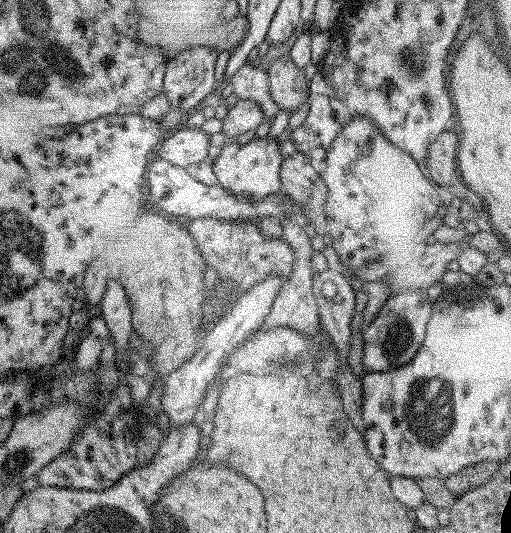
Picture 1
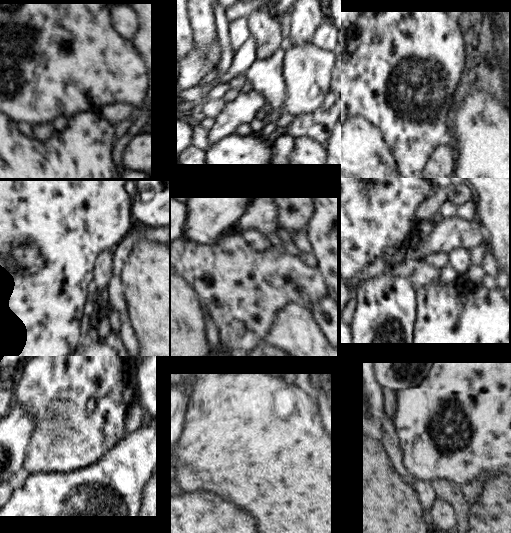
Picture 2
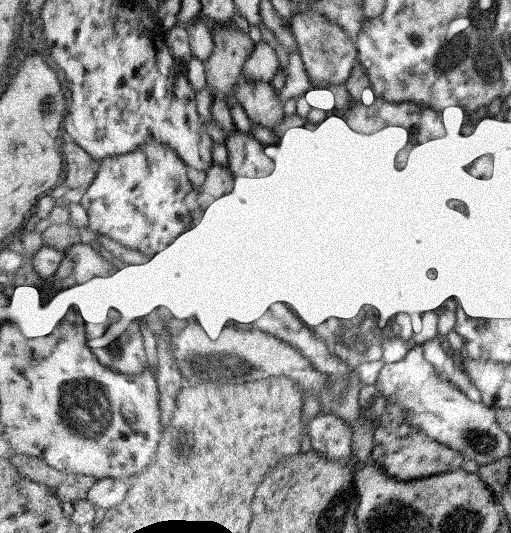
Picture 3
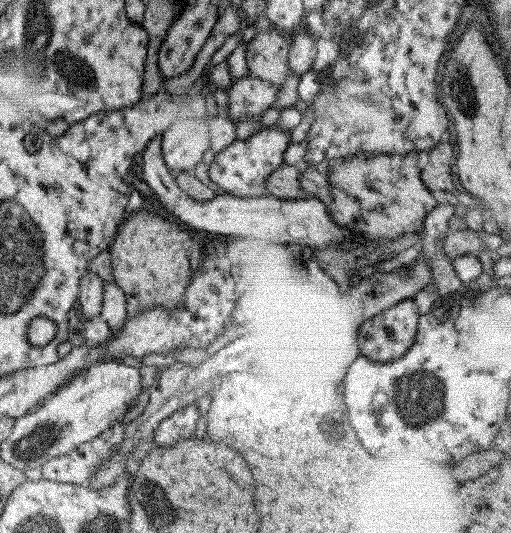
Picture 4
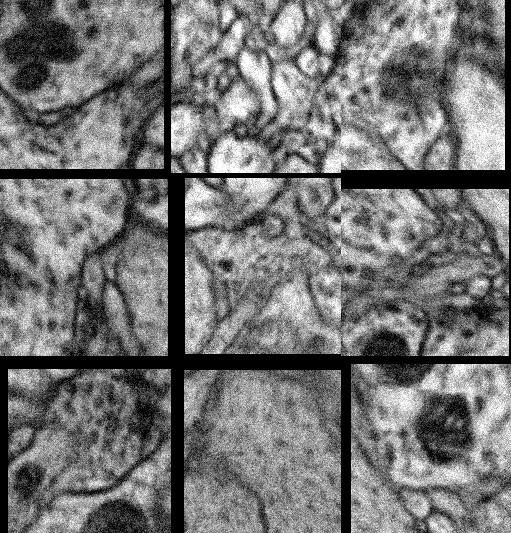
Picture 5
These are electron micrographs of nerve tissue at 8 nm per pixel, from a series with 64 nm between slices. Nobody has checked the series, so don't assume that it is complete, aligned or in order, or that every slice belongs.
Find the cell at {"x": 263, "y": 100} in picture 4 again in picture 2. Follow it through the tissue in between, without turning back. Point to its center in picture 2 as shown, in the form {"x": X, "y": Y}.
{"x": 243, "y": 108}

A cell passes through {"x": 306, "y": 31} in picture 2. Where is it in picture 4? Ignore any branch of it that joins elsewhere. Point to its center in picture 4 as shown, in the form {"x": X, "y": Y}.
{"x": 285, "y": 10}

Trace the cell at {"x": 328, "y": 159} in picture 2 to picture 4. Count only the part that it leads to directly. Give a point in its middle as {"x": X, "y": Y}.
{"x": 378, "y": 198}

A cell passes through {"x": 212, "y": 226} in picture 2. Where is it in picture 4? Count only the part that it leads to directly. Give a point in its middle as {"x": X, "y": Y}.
{"x": 240, "y": 168}

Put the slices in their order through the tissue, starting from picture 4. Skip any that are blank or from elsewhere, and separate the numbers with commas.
4, 3, 1, 5, 2

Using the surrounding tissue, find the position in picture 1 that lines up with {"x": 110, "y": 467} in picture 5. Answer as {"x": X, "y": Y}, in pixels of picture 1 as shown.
{"x": 101, "y": 467}

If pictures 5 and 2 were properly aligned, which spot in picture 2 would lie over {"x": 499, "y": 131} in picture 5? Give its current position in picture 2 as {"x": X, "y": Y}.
{"x": 497, "y": 144}

